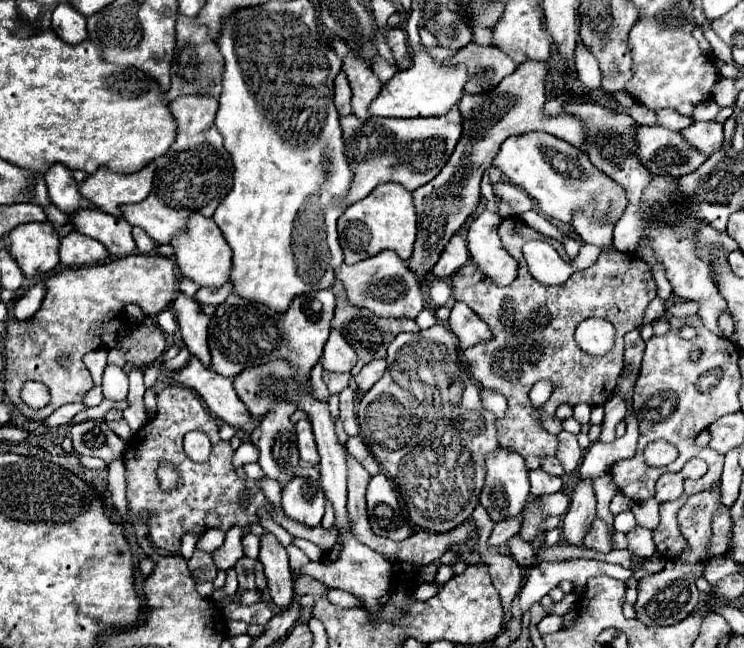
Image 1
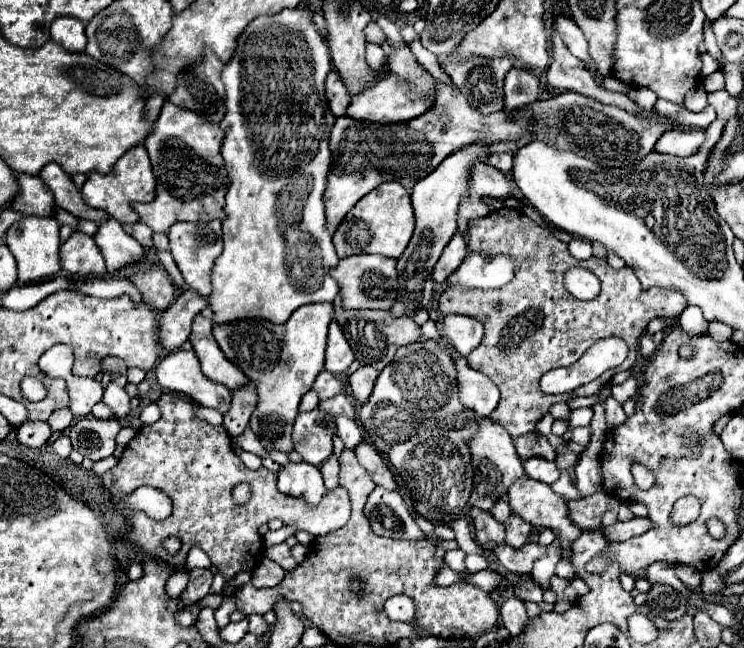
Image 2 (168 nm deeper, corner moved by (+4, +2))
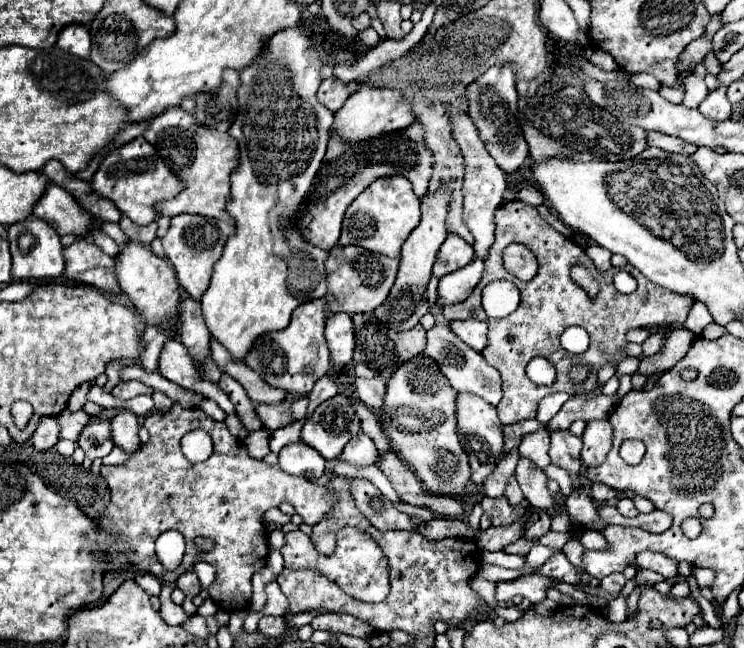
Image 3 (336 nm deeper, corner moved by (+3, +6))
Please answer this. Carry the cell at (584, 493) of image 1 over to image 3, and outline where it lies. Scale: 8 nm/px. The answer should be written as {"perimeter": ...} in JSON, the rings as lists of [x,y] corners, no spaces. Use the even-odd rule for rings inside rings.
{"perimeter":[[[608,420],[588,422],[582,434],[582,462],[586,466],[598,466],[606,460],[606,454],[612,448],[612,424]]]}

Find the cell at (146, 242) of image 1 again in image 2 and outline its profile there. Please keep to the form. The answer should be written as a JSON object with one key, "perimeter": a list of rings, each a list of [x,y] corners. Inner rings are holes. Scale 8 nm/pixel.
{"perimeter":[[[135,222],[135,224],[123,224],[123,228],[125,228],[125,232],[127,234],[131,234],[143,248],[151,248],[153,246],[153,240],[151,240],[151,236],[153,236],[153,230],[149,228],[149,226],[145,226],[143,222]]]}

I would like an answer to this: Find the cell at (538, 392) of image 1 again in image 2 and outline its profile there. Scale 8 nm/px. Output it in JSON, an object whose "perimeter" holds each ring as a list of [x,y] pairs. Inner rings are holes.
{"perimeter":[[[605,338],[603,342],[593,344],[581,360],[569,368],[549,370],[541,376],[541,390],[545,394],[559,394],[575,390],[585,382],[599,378],[605,370],[619,366],[627,358],[627,344],[621,338]]]}

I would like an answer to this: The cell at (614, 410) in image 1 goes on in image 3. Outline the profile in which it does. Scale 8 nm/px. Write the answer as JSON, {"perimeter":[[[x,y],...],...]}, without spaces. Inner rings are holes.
{"perimeter":[[[676,328],[670,332],[670,336],[666,338],[666,344],[662,346],[662,350],[654,356],[648,356],[640,362],[638,372],[644,376],[652,376],[652,374],[660,374],[666,372],[668,368],[672,368],[676,362],[680,362],[686,352],[690,350],[692,342],[696,340],[696,334],[686,330],[686,328]]]}

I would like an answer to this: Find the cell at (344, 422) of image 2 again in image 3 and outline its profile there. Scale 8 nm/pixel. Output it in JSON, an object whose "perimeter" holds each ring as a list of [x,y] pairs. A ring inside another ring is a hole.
{"perimeter":[[[360,434],[344,446],[338,460],[364,468],[364,466],[376,466],[380,462],[380,454],[378,454],[372,438],[368,438],[366,434]]]}

